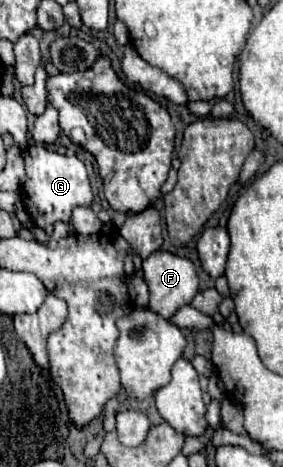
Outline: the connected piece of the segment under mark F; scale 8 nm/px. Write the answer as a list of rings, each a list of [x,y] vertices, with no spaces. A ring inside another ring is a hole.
[[[156,250],[142,262],[142,276],[150,288],[150,310],[170,318],[180,306],[190,304],[198,292],[198,274],[188,258],[180,258],[166,250]]]

